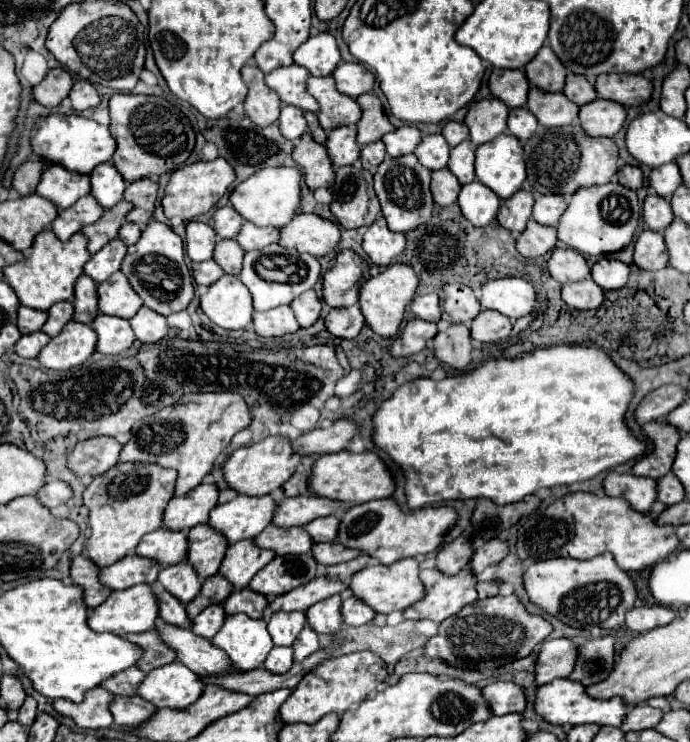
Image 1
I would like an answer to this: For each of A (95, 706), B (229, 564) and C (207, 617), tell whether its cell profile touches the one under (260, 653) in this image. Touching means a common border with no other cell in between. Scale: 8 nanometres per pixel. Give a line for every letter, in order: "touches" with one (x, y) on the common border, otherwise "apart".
A: apart
B: apart
C: touches (220, 627)

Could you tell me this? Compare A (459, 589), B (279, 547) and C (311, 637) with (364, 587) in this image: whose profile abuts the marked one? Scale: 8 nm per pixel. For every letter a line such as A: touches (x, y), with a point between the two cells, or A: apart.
A: touches (424, 593)
B: apart
C: apart

